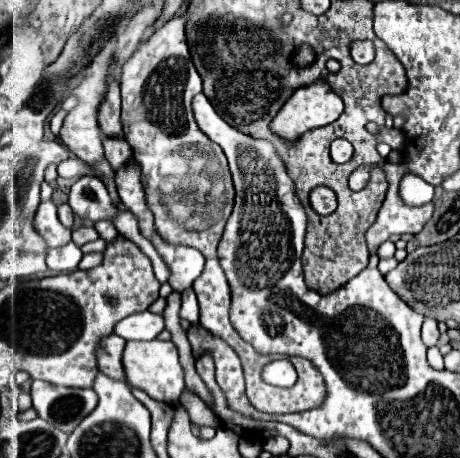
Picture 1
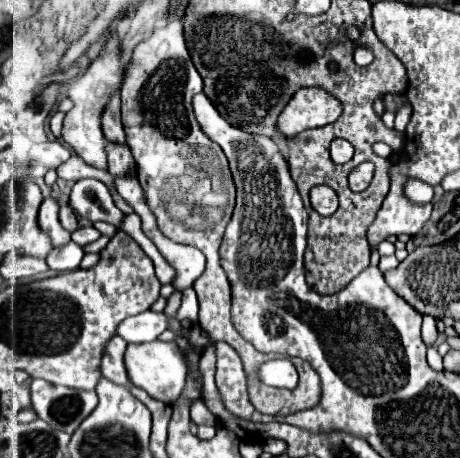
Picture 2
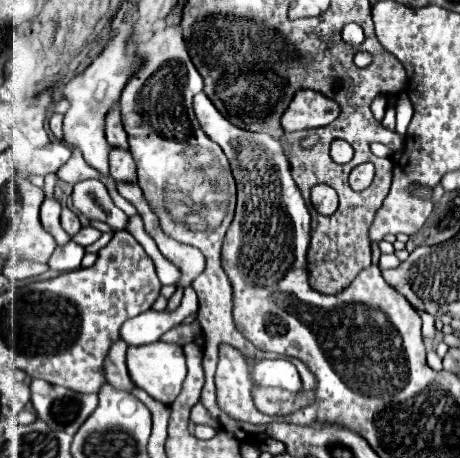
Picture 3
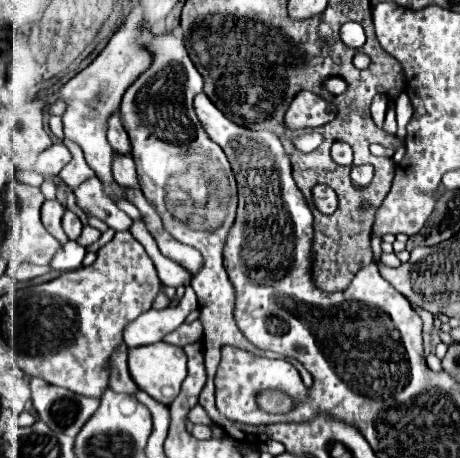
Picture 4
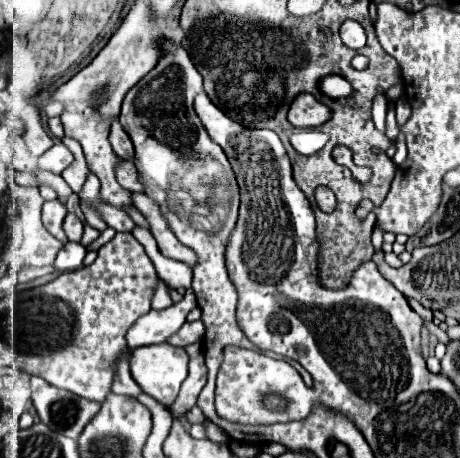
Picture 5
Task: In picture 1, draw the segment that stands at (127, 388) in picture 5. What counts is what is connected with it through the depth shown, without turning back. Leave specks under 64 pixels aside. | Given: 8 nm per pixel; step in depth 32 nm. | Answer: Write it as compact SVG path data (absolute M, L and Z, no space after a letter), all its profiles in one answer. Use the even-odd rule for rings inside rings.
M112 334L106 340L102 340L100 350L98 350L100 370L104 374L108 374L112 380L120 380L120 382L126 382L126 374L124 374L124 366L122 366L124 346L126 346L126 340Z

